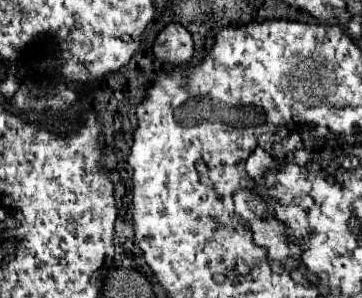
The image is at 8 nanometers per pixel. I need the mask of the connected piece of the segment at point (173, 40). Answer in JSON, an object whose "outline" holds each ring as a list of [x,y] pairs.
{"outline":[[[169,23],[157,35],[157,39],[153,43],[153,53],[157,59],[163,59],[171,65],[187,63],[193,57],[191,33],[179,23]]]}

